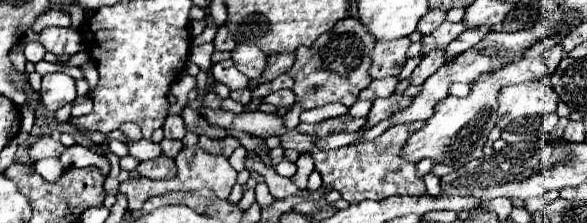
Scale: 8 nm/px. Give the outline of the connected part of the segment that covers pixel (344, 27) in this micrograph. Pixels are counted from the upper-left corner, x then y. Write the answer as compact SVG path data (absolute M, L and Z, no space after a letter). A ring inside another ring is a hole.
M347 17L339 21L331 31L321 35L313 47L299 47L295 51L297 59L289 69L289 75L295 79L293 91L297 101L301 101L303 109L319 107L325 103L343 103L351 107L357 99L361 89L369 87L369 65L371 65L371 51L375 45L375 37L365 29L359 19Z

